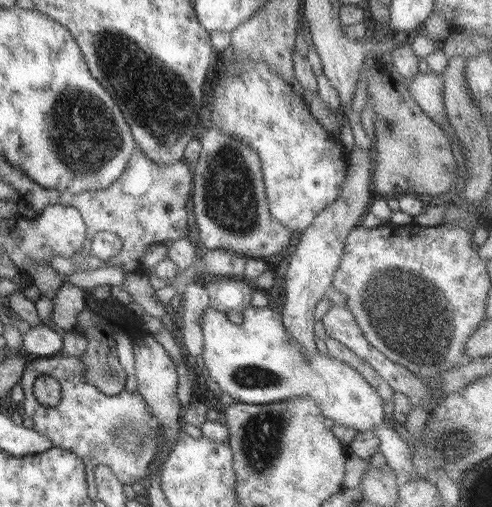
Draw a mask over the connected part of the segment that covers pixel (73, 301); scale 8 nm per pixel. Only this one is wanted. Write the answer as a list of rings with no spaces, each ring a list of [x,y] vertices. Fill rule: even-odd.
[[[67,281],[51,296],[53,311],[50,320],[60,331],[69,331],[78,328],[77,315],[89,307],[90,294],[85,288],[71,285]]]

